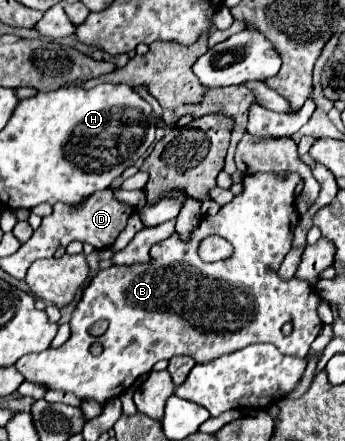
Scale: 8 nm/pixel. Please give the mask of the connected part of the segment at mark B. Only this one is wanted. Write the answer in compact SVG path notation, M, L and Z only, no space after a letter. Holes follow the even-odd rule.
M274 174L246 176L244 192L222 206L216 216L202 218L190 242L182 242L172 234L150 250L150 262L100 270L72 314L70 340L60 348L22 356L16 362L18 372L28 382L42 384L48 390L72 392L82 400L92 398L106 404L130 388L140 374L150 372L158 360L170 360L180 354L206 362L248 344L270 342L282 354L304 358L322 330L322 320L316 312L320 294L304 280L282 280L278 276L298 224L294 194L298 184L298 174L288 174L286 180ZM208 234L222 236L234 246L230 260L214 264L200 260L198 246ZM216 284L234 288L234 302L216 308ZM98 320L108 320L110 326L104 336L92 338L88 328ZM286 322L292 322L288 336L282 334ZM94 342L100 342L104 348L100 356L90 354Z

